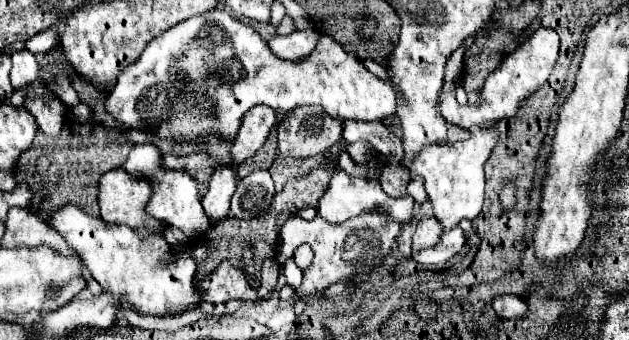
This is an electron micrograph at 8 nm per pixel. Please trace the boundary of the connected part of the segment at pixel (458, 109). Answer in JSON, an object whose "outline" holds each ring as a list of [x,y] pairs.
{"outline":[[[537,28],[513,52],[503,56],[501,64],[489,74],[477,106],[459,106],[455,100],[455,86],[451,82],[445,82],[439,94],[439,106],[441,106],[443,118],[449,124],[471,130],[485,120],[501,120],[501,118],[515,116],[517,110],[521,108],[521,102],[527,100],[529,94],[537,92],[547,82],[553,70],[553,64],[557,60],[557,52],[559,52],[559,34],[553,28]]]}

